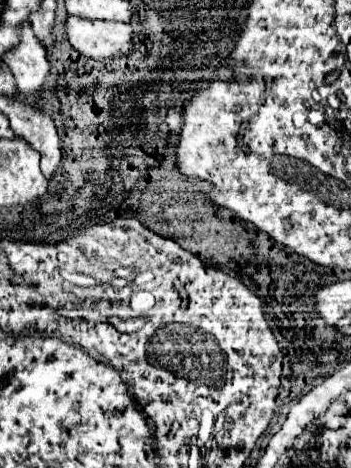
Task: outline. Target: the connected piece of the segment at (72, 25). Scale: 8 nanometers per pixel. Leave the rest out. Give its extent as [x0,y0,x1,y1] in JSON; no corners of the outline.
[66,16,134,60]

